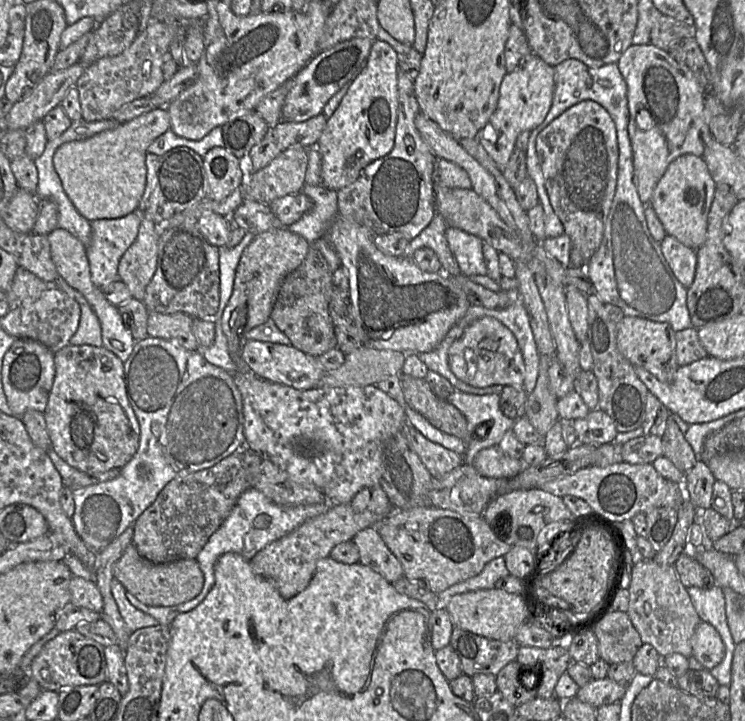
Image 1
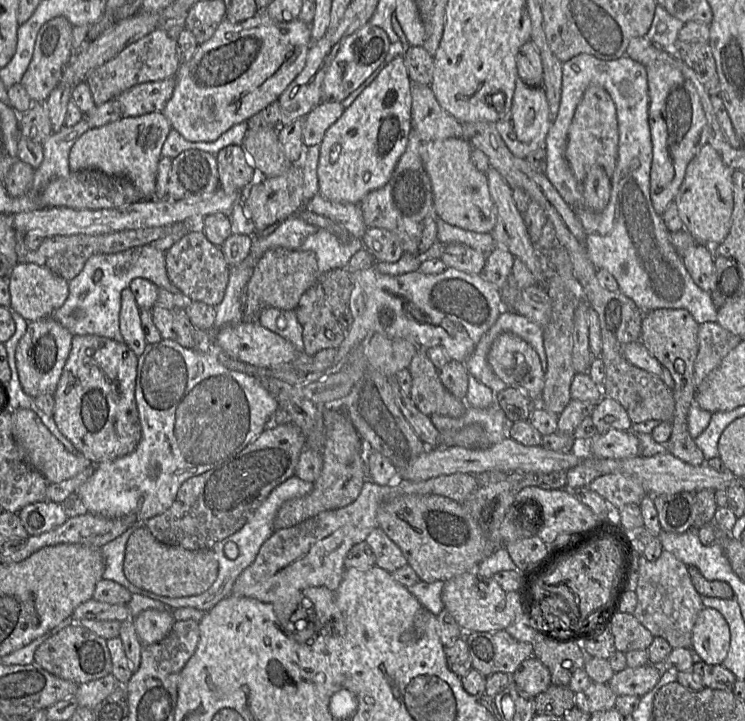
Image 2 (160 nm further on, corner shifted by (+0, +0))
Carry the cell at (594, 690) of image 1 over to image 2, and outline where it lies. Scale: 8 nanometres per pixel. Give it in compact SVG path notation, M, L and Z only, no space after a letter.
M647 664L637 668L629 668L616 672L607 685L617 696L638 696L650 692L658 684L662 676L661 666Z

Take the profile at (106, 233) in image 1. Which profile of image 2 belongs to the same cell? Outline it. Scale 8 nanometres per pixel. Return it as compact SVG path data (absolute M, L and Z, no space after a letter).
M151 244L130 248L113 254L95 254L85 263L82 271L69 281L69 294L65 303L52 317L75 335L97 335L123 342L119 329L121 294L131 281L147 279L159 288L173 294L176 307L186 308L191 302L170 281L165 263L165 253Z

